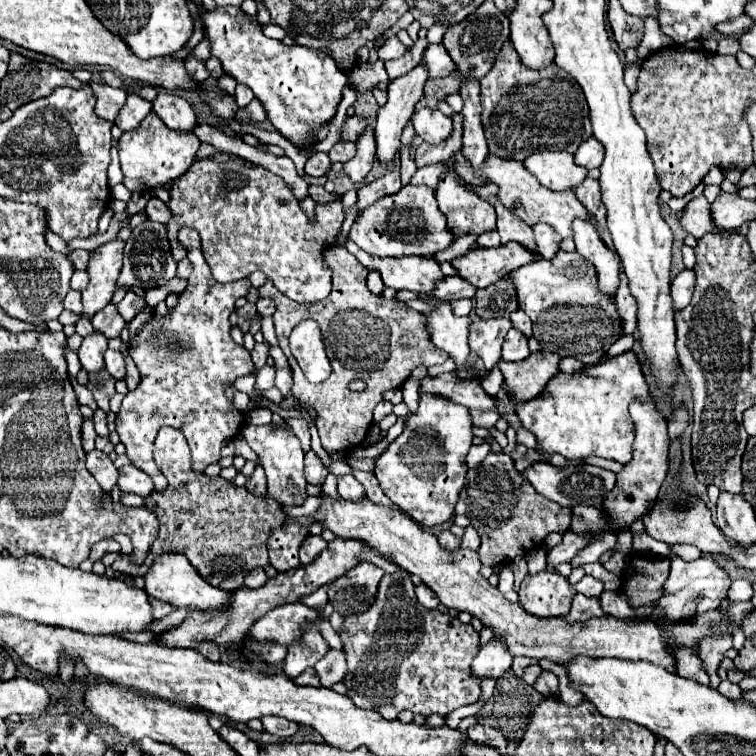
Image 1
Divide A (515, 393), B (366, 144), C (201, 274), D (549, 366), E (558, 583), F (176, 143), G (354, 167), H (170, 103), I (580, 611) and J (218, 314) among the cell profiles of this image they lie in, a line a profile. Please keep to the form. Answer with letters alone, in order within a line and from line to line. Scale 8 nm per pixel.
A D
B G
C J
E
F
H
I

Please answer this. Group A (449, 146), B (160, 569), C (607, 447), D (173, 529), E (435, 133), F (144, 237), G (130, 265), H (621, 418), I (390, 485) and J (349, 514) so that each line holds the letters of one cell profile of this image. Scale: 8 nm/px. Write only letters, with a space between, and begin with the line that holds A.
A
B
C H
D
E
F G
I
J

